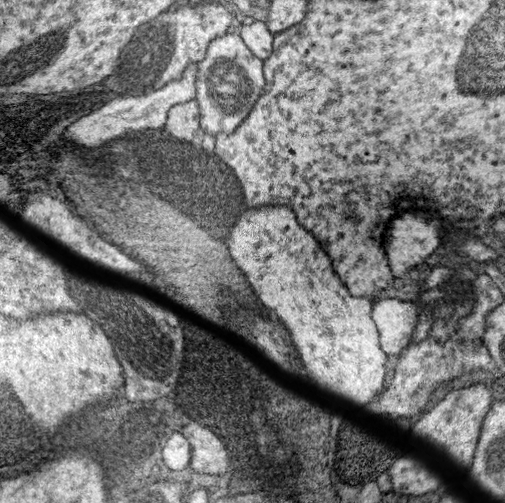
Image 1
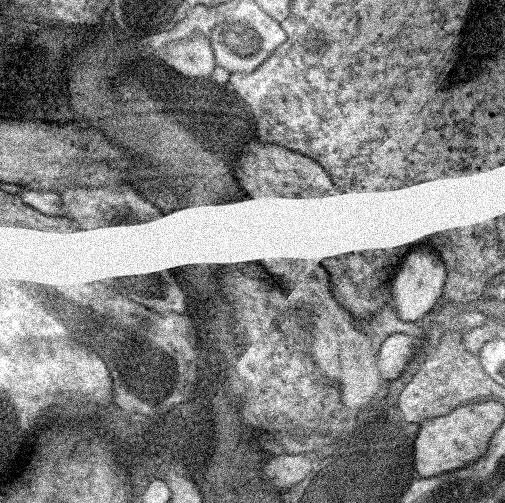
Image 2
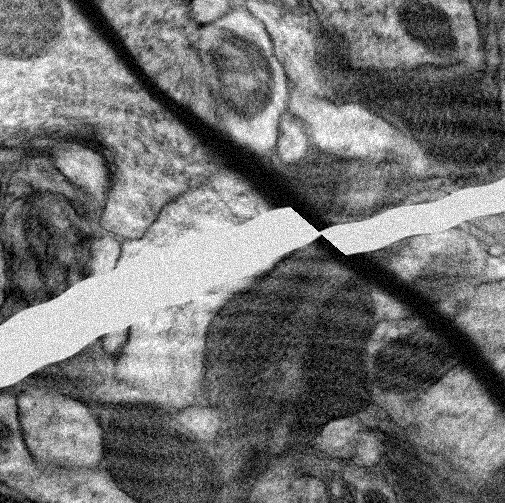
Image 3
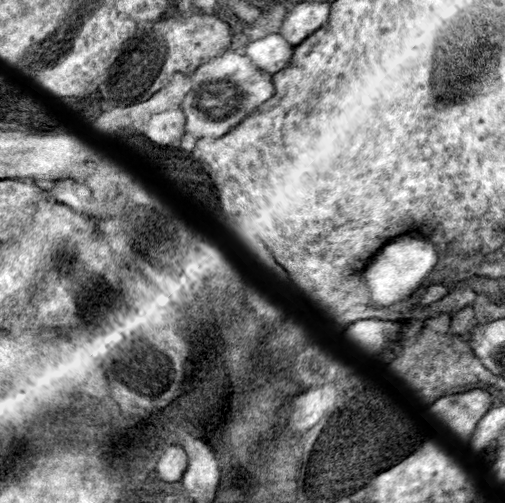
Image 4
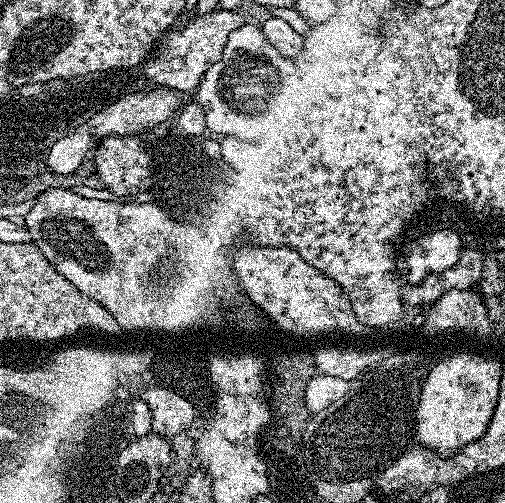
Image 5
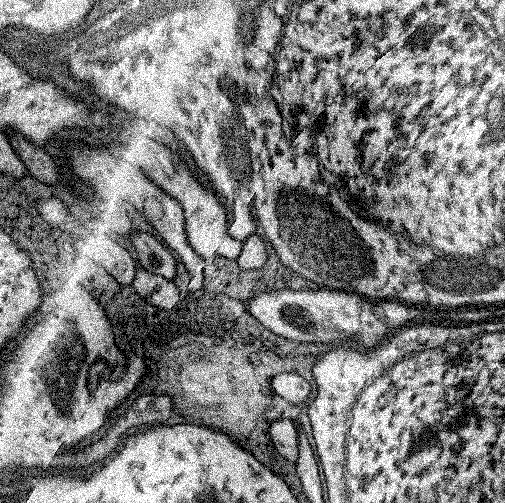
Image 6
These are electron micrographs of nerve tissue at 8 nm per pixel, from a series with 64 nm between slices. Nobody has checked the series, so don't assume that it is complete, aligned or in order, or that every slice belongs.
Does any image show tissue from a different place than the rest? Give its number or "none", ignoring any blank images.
6

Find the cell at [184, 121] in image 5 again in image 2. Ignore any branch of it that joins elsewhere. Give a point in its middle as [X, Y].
[190, 58]

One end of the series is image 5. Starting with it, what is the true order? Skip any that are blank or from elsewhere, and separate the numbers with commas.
5, 3, 1, 4, 2

